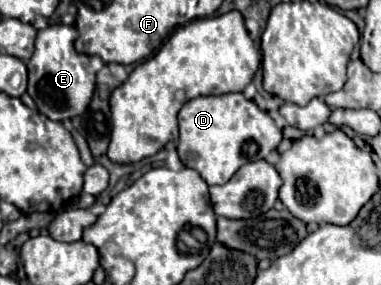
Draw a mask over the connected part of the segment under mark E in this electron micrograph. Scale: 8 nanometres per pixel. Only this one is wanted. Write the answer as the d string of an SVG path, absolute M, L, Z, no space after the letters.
M52 24L38 30L36 50L28 60L28 94L50 120L68 120L82 114L94 94L94 70L88 64L88 56L76 52L76 38L76 28L66 24Z

